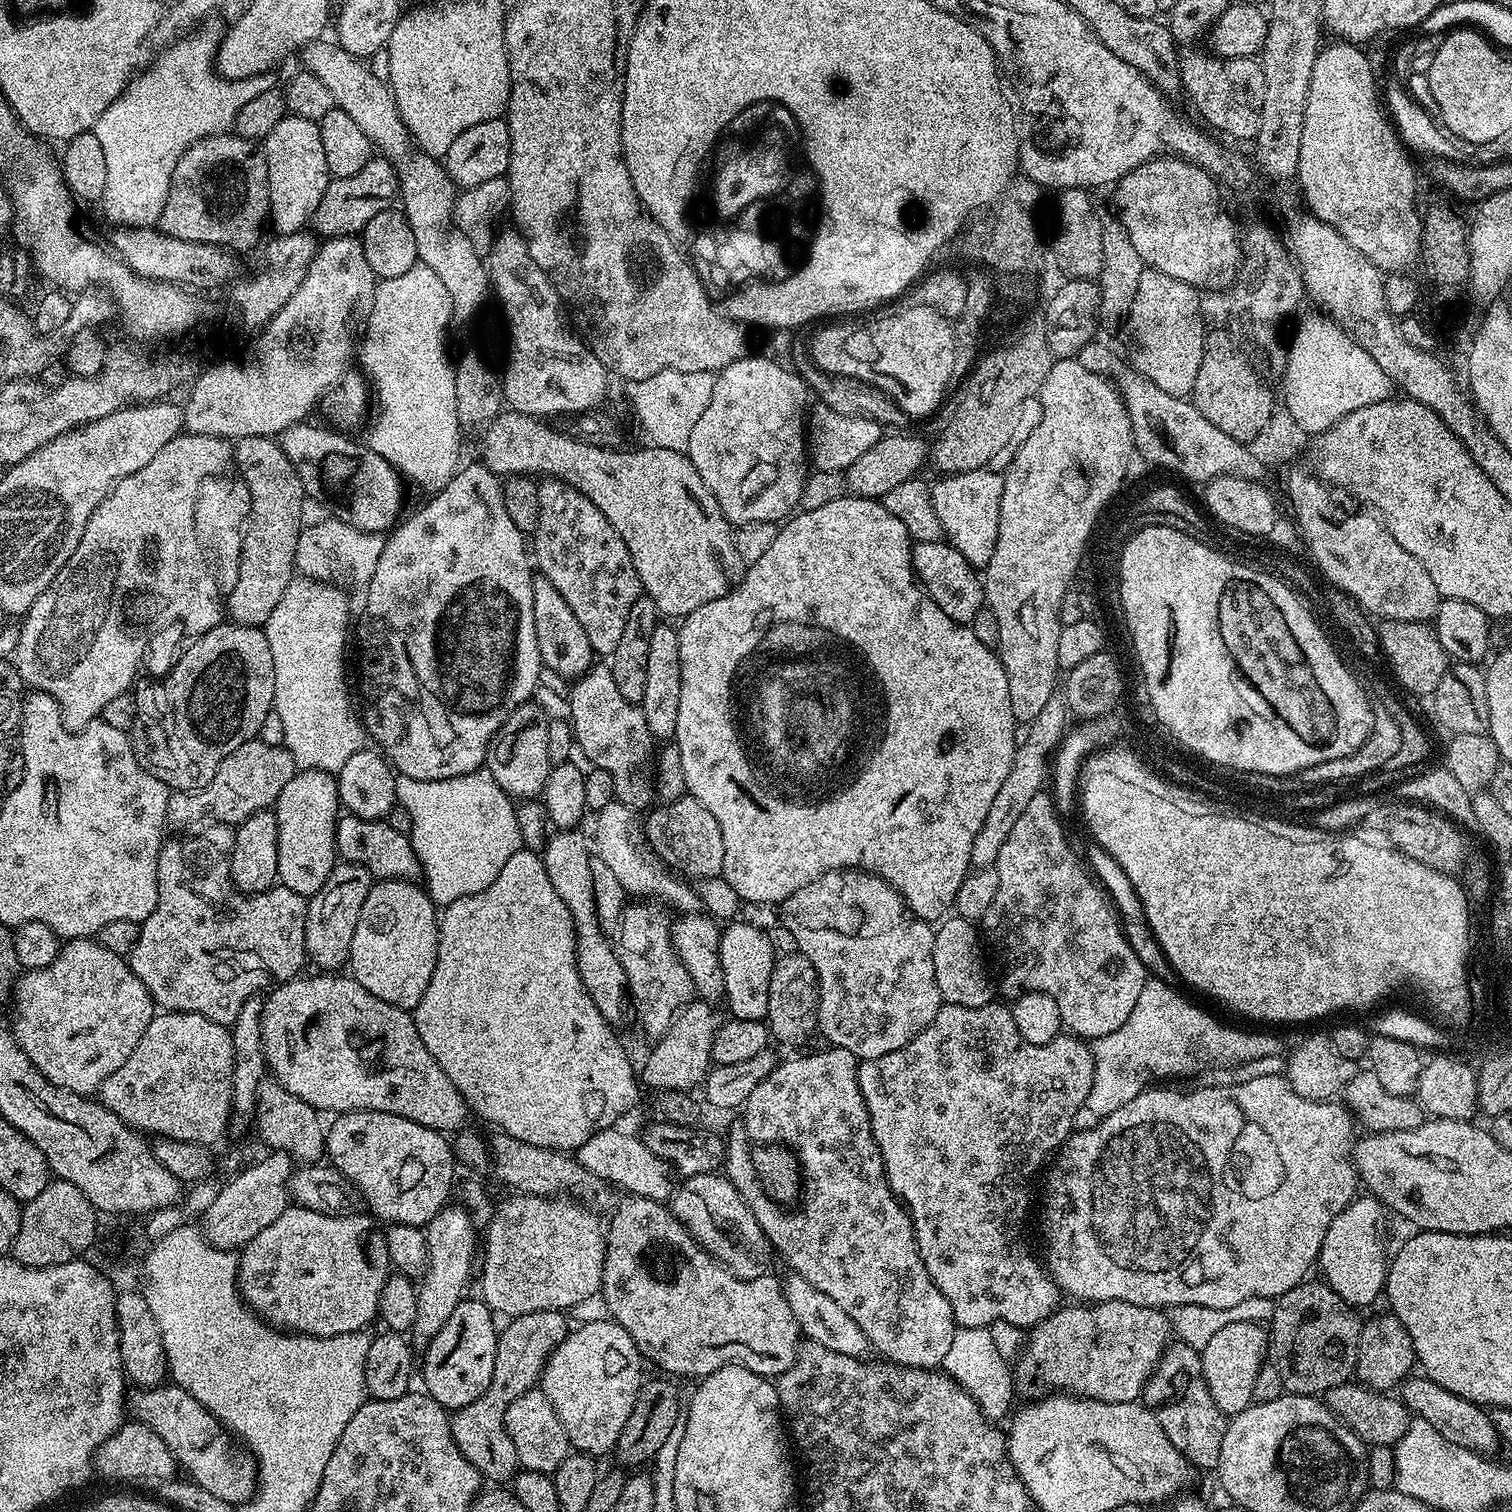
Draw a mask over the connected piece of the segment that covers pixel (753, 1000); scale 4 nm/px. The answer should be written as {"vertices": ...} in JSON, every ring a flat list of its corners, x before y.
{"vertices":[[732,922,720,933,720,965,724,975,723,999,737,1020,764,1020,769,1005,771,970,777,957,768,947,772,940,752,924]]}

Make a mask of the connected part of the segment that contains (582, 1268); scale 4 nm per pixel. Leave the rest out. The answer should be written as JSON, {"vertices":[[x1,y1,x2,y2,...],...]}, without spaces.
{"vertices":[[512,1194,502,1201,486,1234,486,1258,480,1280,481,1299,497,1315,511,1318,532,1312,567,1311,600,1292,607,1237,599,1215,569,1197]]}

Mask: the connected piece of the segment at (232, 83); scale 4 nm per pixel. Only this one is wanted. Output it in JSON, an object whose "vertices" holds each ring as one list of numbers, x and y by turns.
{"vertices":[[209,18,187,34,171,41,147,68,132,77,123,93,102,112,93,132,106,161,105,193,100,201,113,225,150,228,159,225,170,178,178,158,207,136,227,133,236,116,258,94,277,87,271,71,245,80,225,80,214,67,222,27]]}

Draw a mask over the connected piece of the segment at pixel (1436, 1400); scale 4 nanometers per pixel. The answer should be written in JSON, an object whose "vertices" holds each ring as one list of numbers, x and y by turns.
{"vertices":[[1412,1374,1399,1385,1399,1399,1403,1400,1413,1417,1430,1422,1446,1442,1454,1446,1462,1446,1471,1452,1479,1452,1481,1456,1491,1457,1502,1441,1496,1435,1496,1427,1492,1425,1489,1413,1483,1407,1466,1398,1458,1398,1458,1394,1450,1394,1450,1390,1442,1390,1438,1382,1428,1379,1423,1374]]}

